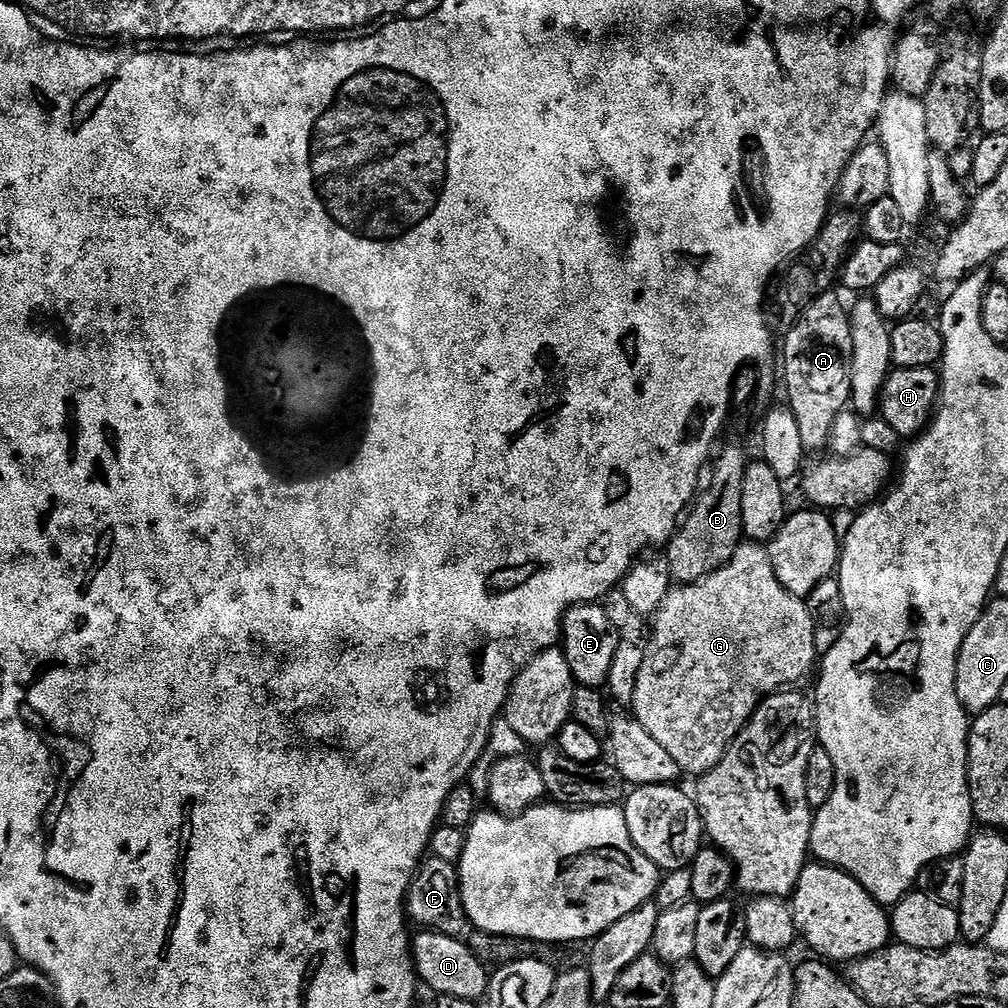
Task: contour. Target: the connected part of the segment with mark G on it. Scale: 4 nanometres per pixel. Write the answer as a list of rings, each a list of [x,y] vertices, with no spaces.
[[[741,543],[740,549],[734,554],[734,558],[730,558],[730,562],[714,574],[697,580],[695,584],[673,587],[662,602],[660,611],[656,613],[654,623],[656,625],[652,628],[652,645],[650,643],[647,645],[642,670],[638,670],[638,690],[635,691],[630,708],[634,713],[635,720],[647,730],[650,738],[655,738],[670,753],[670,758],[674,758],[674,762],[678,762],[678,766],[685,773],[703,774],[709,772],[724,757],[725,752],[731,748],[736,735],[748,725],[748,720],[756,712],[756,707],[767,696],[787,689],[789,686],[799,685],[796,684],[799,680],[806,679],[811,672],[813,675],[818,664],[814,618],[810,614],[807,603],[801,597],[787,592],[782,586],[782,582],[778,582],[778,578],[774,574],[774,566],[770,562],[770,554],[763,544]]]

